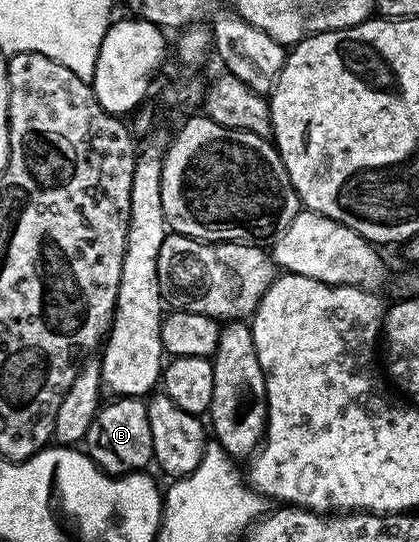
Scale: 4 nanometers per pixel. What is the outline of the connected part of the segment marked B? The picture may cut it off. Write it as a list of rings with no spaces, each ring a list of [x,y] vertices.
[[[119,397],[107,400],[99,408],[92,427],[84,438],[85,452],[105,472],[111,475],[137,473],[154,461],[152,427],[148,427],[147,402],[136,397]]]

